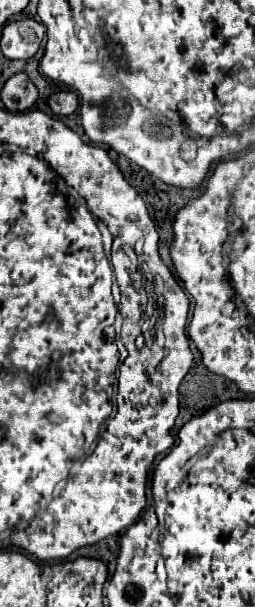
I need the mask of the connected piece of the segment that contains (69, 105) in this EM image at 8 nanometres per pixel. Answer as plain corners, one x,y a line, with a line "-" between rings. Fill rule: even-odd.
61,90
61,92
55,92
49,96
49,106
53,110
53,114
57,116
69,116
77,110
79,106
79,98
75,92
69,92
69,90

